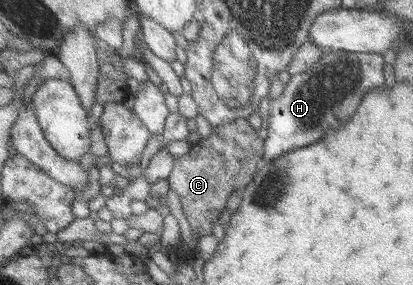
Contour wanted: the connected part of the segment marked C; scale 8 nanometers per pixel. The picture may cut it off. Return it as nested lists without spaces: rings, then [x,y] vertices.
[[[237,117],[233,121],[213,127],[211,135],[192,144],[187,155],[174,158],[173,170],[166,178],[169,188],[179,196],[183,214],[189,222],[193,235],[187,244],[183,242],[177,251],[170,253],[171,262],[179,260],[181,266],[198,254],[196,243],[202,236],[212,234],[213,224],[226,207],[227,199],[235,190],[243,189],[258,171],[263,161],[264,140],[257,135],[248,119]]]

